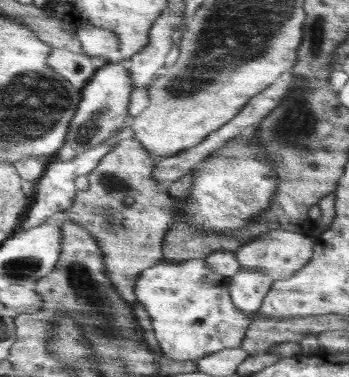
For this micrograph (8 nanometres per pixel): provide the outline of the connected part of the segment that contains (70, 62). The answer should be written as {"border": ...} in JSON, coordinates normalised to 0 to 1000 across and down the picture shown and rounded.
{"border":[[[152,127],[135,149],[135,172],[178,199],[218,236],[235,236],[269,199],[261,151],[198,133]]]}

